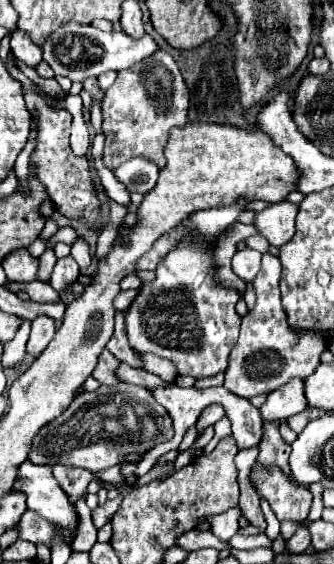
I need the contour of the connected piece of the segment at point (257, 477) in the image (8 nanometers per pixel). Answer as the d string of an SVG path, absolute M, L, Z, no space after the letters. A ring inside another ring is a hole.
M255 463L249 481L261 499L267 499L279 521L305 521L311 509L313 495L309 489L295 485L279 467L263 467Z

